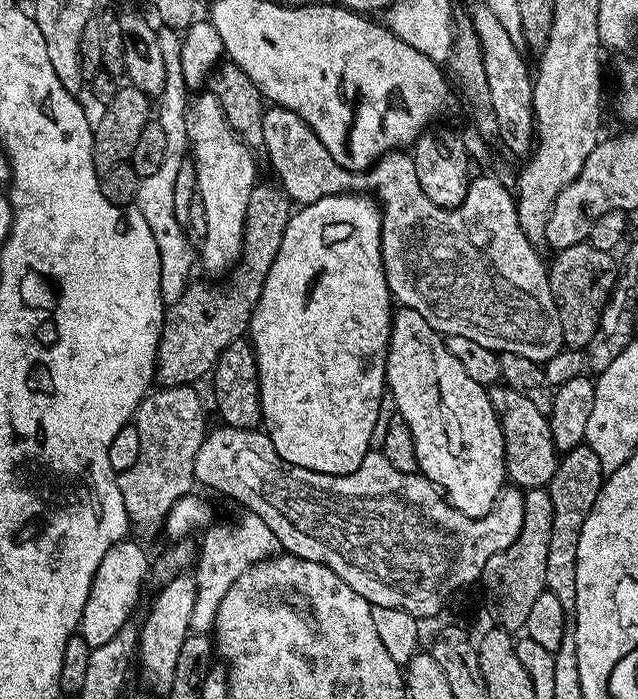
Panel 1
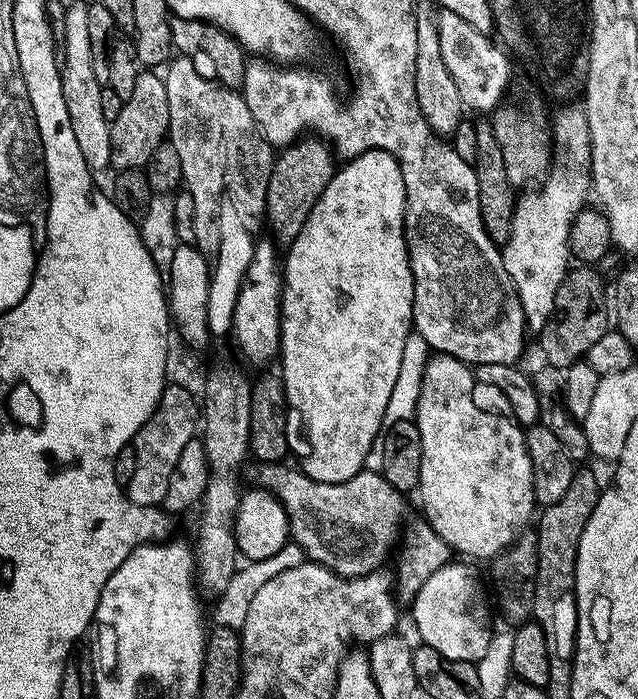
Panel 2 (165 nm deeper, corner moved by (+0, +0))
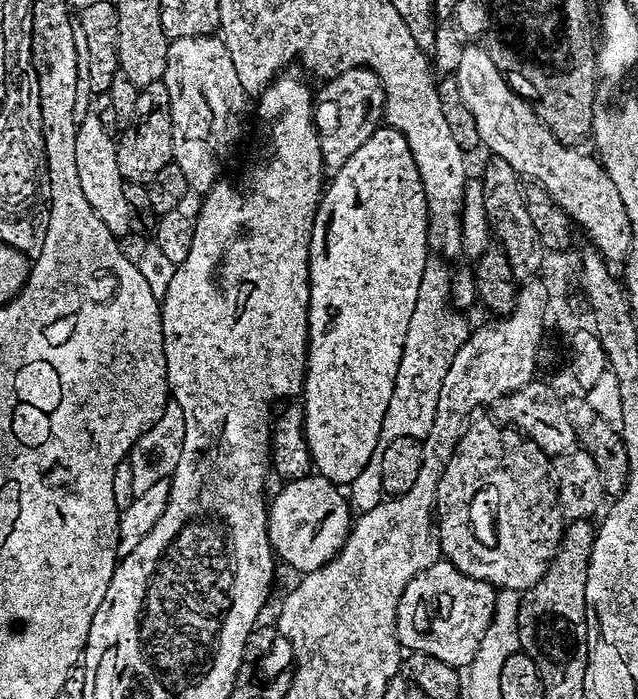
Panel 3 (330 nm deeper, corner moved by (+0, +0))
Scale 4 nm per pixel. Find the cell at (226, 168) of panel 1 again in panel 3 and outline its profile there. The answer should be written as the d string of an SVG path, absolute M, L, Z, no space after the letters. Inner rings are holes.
M216 34L171 41L163 82L170 92L172 159L186 174L189 189L203 194L221 179L220 171L244 132L244 87L238 82L230 50L226 50L224 41Z

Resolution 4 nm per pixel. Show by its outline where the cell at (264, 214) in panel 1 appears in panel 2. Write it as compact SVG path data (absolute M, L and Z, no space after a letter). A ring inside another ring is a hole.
M301 138L275 157L264 207L266 220L272 223L271 239L277 245L287 246L298 238L302 226L306 226L306 218L310 218L310 210L322 198L322 190L326 190L337 167L331 147L319 138Z

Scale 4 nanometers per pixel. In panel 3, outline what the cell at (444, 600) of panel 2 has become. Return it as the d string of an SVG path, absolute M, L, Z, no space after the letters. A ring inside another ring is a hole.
M439 560L407 583L396 610L396 637L407 651L431 654L447 665L469 667L491 626L496 589L481 579L462 574L454 565Z

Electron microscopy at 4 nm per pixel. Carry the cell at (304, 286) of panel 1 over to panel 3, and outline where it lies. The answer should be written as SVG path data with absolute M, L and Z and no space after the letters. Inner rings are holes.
M381 126L377 128L373 136L366 138L366 142L362 142L362 146L358 146L358 150L354 150L354 154L350 154L350 158L346 158L346 166L342 166L342 170L338 170L338 174L327 181L320 198L320 205L316 211L312 237L310 237L310 246L308 247L308 366L304 369L304 386L302 389L302 401L304 400L302 427L304 429L304 441L307 442L308 450L312 454L312 468L318 470L319 475L325 476L334 485L352 485L354 478L358 478L358 474L362 474L362 470L366 470L366 466L370 462L370 452L377 451L381 447L382 418L386 414L386 406L390 406L390 394L394 394L394 382L398 378L398 366L402 362L402 350L406 346L406 330L410 330L410 317L414 314L414 302L418 302L418 286L422 286L422 274L424 273L424 267L428 265L429 259L428 203L426 202L424 187L422 186L422 178L418 174L418 166L414 162L414 154L410 154L410 146L406 142L406 138L402 138L402 134L398 130Z

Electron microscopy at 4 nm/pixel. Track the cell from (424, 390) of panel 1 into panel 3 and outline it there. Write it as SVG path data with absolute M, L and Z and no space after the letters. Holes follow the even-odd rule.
M473 419L465 427L460 441L454 449L454 454L448 459L448 464L444 468L444 477L438 481L434 512L438 517L440 555L445 561L452 563L462 574L490 583L496 590L509 588L523 593L530 586L534 586L534 582L538 582L547 570L548 563L552 561L558 550L566 523L564 513L561 512L560 505L556 502L556 493L550 490L550 456L549 453L543 452L534 441L528 439L523 432L515 427L503 426L504 428L499 428L492 420L475 420ZM472 532L477 536L477 540L472 540Z

